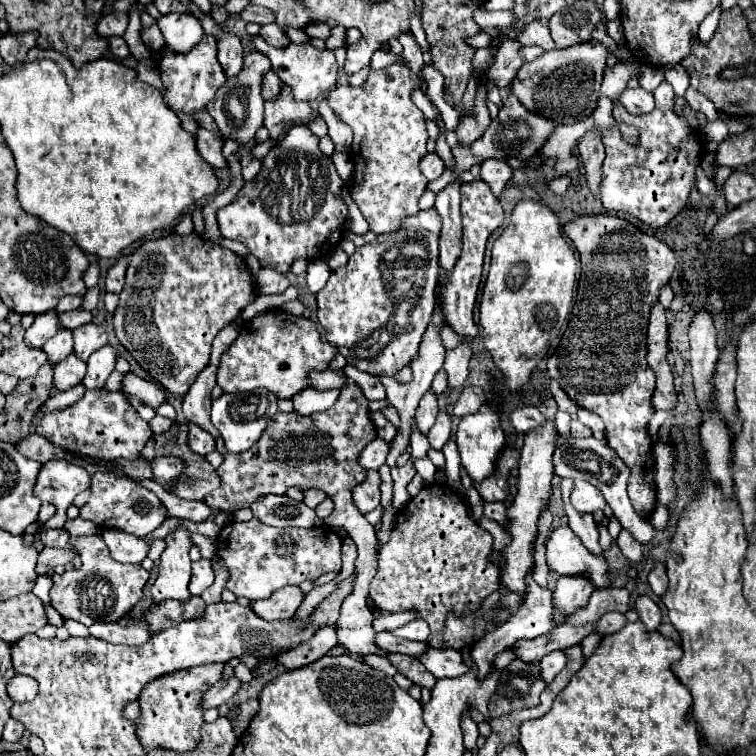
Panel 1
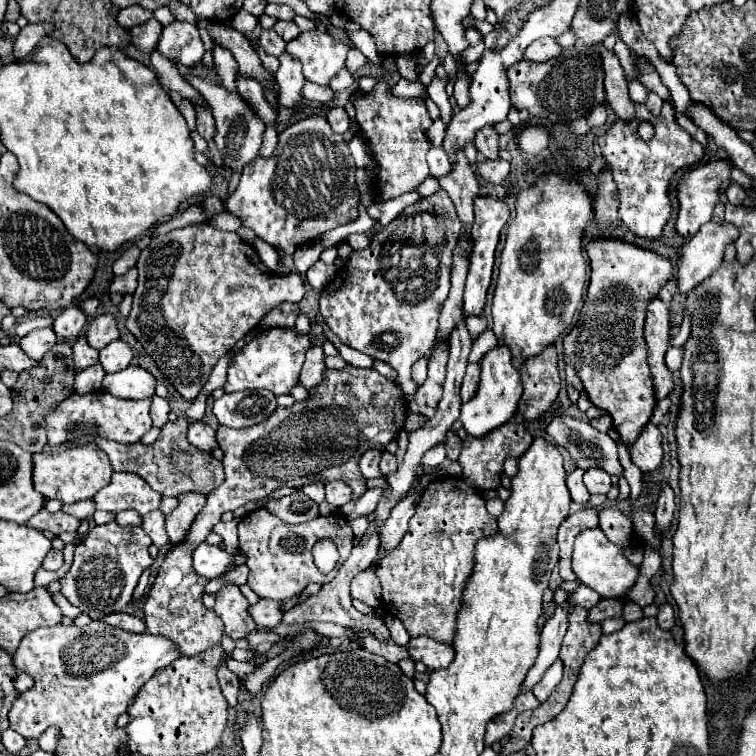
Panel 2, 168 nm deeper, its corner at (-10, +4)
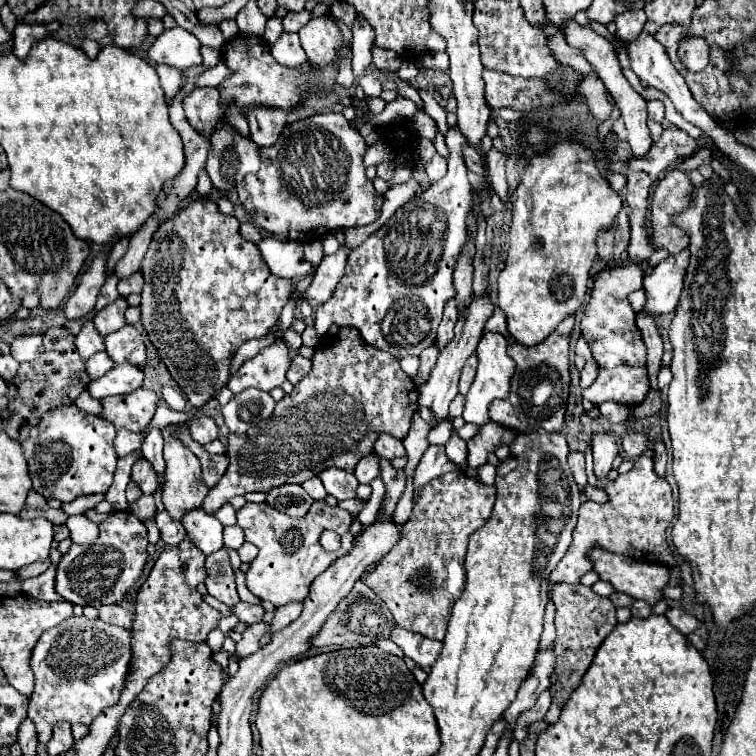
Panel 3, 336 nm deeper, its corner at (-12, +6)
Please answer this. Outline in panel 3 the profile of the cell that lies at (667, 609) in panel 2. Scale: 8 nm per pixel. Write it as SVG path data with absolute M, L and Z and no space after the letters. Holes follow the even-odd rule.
M668 609L666 617L672 623L672 627L678 629L682 635L690 635L700 627L700 621L690 613L686 613L684 609Z

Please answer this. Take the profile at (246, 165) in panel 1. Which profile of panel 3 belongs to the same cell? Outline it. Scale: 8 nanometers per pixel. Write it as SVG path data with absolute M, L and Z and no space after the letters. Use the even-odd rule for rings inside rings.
M252 109L248 113L248 125L252 133L252 141L260 147L276 145L282 129L286 127L286 113L280 113L280 109Z

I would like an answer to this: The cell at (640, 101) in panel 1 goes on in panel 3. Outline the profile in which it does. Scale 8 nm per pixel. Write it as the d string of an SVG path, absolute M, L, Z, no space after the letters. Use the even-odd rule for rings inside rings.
M648 101L648 117L656 123L664 121L664 105L662 101Z

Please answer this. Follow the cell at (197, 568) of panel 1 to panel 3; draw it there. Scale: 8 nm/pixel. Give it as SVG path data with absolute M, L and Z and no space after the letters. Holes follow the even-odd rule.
M202 507L190 509L180 523L184 525L188 539L200 547L204 555L210 555L222 547L222 523Z

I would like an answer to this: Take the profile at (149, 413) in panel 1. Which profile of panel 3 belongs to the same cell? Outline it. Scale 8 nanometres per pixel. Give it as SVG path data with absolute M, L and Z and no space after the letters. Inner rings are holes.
M152 429L150 435L146 437L146 441L142 443L142 453L144 457L154 465L156 473L162 475L166 465L164 465L164 457L162 457L162 437L160 437L160 429Z

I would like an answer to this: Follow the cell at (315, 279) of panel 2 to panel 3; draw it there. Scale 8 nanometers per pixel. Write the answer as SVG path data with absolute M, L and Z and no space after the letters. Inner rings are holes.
M266 237L258 243L258 249L276 277L296 279L296 277L306 277L312 271L312 263L304 259L302 243Z

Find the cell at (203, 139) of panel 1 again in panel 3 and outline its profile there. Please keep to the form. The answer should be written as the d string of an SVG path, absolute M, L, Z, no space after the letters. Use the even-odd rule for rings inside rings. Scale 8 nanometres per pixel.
M194 89L182 99L186 119L202 135L212 135L212 125L220 121L220 109L216 109L216 89Z

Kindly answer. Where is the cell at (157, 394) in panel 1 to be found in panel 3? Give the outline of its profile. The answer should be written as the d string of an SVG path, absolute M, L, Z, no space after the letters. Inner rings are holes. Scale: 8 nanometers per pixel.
M114 365L106 375L92 379L86 391L94 399L104 399L108 395L122 395L142 387L142 379L144 375L136 365Z

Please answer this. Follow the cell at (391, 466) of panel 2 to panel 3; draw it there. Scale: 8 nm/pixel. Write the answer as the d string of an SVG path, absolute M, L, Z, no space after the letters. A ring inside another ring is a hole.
M382 433L374 445L374 453L380 455L380 457L386 457L388 461L394 459L394 457L404 457L406 455L406 449L402 445L400 439L396 437L390 437L386 433Z

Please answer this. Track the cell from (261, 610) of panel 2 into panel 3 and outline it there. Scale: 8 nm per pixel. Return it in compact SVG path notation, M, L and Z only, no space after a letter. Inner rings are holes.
M240 601L238 605L232 607L232 613L234 613L242 623L252 625L252 623L262 621L264 609L262 609L262 605L250 605L250 603L242 603L242 601Z

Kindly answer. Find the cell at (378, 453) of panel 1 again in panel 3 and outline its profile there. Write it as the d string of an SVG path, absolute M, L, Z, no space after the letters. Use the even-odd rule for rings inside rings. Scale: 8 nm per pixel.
M368 455L364 459L360 459L356 463L356 469L354 469L354 475L360 483L370 483L376 475L380 475L380 465L378 465L378 459L376 455Z

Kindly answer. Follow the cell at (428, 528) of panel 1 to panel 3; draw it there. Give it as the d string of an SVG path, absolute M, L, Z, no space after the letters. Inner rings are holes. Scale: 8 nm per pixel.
M464 471L444 473L420 487L402 539L372 573L362 577L362 583L386 603L400 627L412 629L428 639L444 639L450 611L466 583L464 557L468 537L488 521L492 507L494 487L468 477ZM420 577L426 577L430 585L420 585Z

